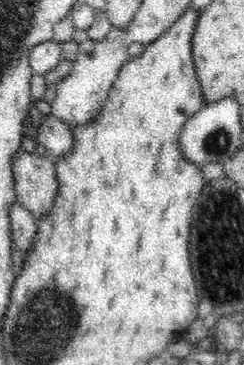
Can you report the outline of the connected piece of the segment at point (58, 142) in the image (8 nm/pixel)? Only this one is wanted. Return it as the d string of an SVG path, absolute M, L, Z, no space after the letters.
M50 113L44 117L39 127L36 142L44 145L47 155L56 159L74 147L74 134L71 126Z

